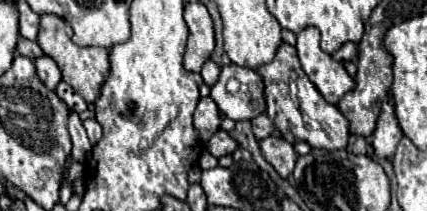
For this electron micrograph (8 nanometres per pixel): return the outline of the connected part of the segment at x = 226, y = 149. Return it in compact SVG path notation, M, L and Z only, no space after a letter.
M219 129L207 143L207 149L211 155L215 157L223 157L223 155L231 155L237 149L237 141L223 129Z

